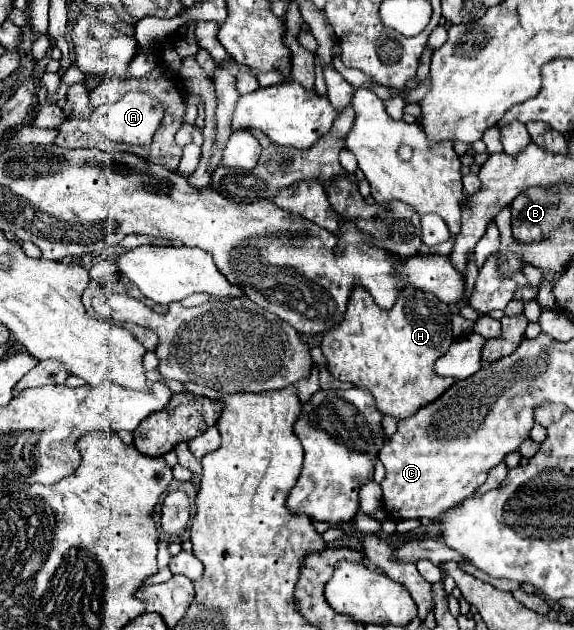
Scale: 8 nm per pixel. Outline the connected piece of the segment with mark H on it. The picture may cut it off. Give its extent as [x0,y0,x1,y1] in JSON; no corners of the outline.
[321,288,455,420]

